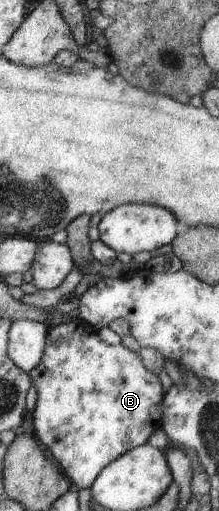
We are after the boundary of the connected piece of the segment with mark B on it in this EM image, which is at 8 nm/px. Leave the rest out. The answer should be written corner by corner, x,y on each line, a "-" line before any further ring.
78,317
48,328
44,345
42,359
28,371
30,383
36,390
31,419
33,436
57,460
75,489
89,488
107,463
122,455
122,452
142,445
154,429
160,428
165,392
158,376
142,365
137,353
121,344
103,343
98,338
97,330
87,326

